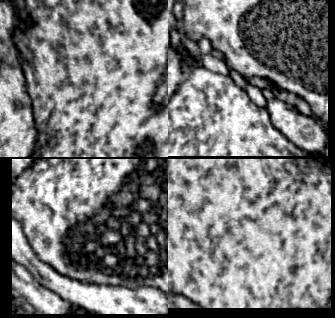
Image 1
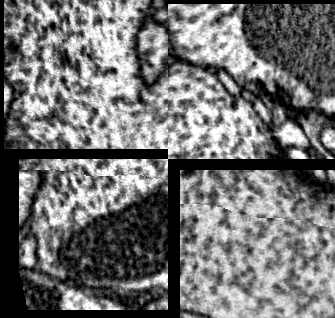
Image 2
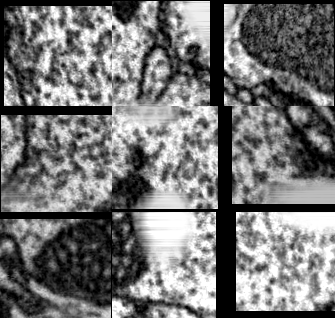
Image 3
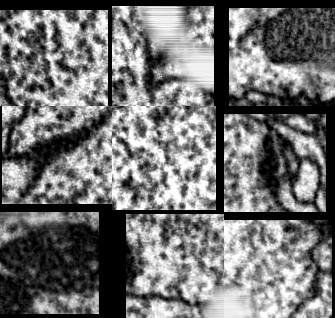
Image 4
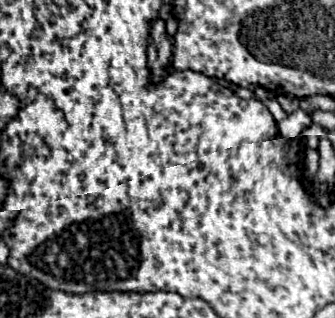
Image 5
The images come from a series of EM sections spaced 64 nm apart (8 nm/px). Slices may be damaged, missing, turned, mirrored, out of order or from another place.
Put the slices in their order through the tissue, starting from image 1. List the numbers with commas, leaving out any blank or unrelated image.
1, 3, 2, 5, 4

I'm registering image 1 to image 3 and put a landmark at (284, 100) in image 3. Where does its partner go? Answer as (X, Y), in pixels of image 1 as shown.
(280, 96)

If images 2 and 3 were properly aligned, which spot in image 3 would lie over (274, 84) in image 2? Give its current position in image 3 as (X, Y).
(282, 85)

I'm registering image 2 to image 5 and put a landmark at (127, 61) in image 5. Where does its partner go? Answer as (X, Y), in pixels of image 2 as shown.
(116, 49)

